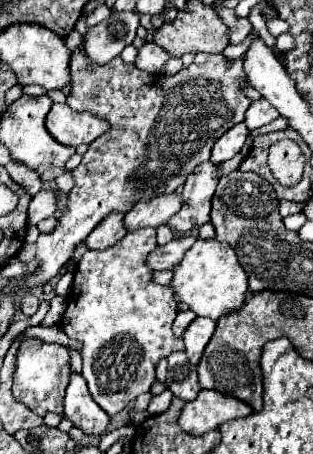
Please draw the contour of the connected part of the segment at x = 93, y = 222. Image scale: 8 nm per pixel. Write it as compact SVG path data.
M82 46L72 54L70 60L70 76L72 76L72 92L66 98L70 108L86 110L98 118L110 122L110 130L96 138L88 152L82 156L78 168L72 170L74 188L68 194L66 204L58 216L54 232L40 234L38 240L30 246L24 246L18 252L18 258L28 264L30 260L38 260L38 268L32 274L24 276L22 286L26 290L44 286L52 280L60 268L70 260L76 244L86 240L86 236L110 214L110 212L128 212L140 200L152 200L154 196L172 194L178 186L182 186L188 174L210 158L210 150L214 142L234 124L244 120L244 112L250 106L250 100L242 94L246 86L246 76L242 72L242 58L228 60L222 54L198 54L188 68L182 68L178 74L146 74L134 66L122 62L122 58L114 58L110 64L98 66L90 64L86 56L82 56Z

